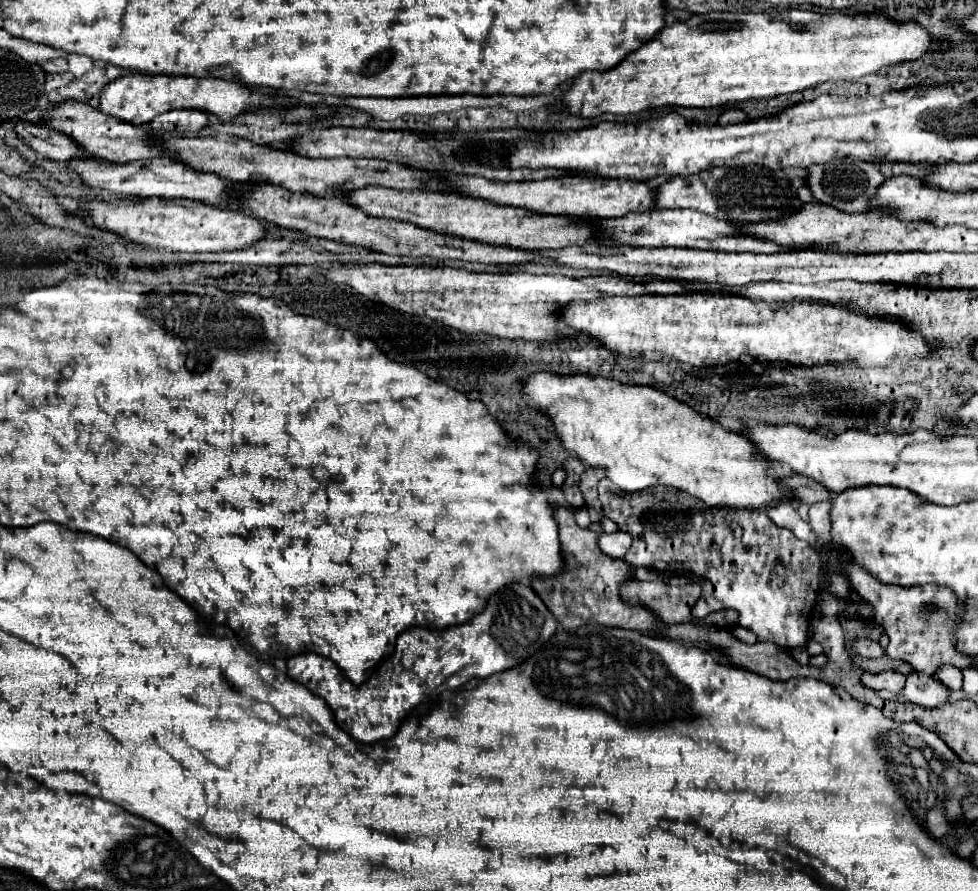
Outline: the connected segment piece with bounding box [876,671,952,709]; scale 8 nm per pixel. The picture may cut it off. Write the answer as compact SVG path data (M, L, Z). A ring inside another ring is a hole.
M922 671L906 673L906 684L898 694L876 691L876 695L882 697L882 699L900 701L901 703L916 703L916 705L930 707L930 709L948 703L950 693L952 693L950 687L942 685L936 677L932 677L928 673L922 673Z

